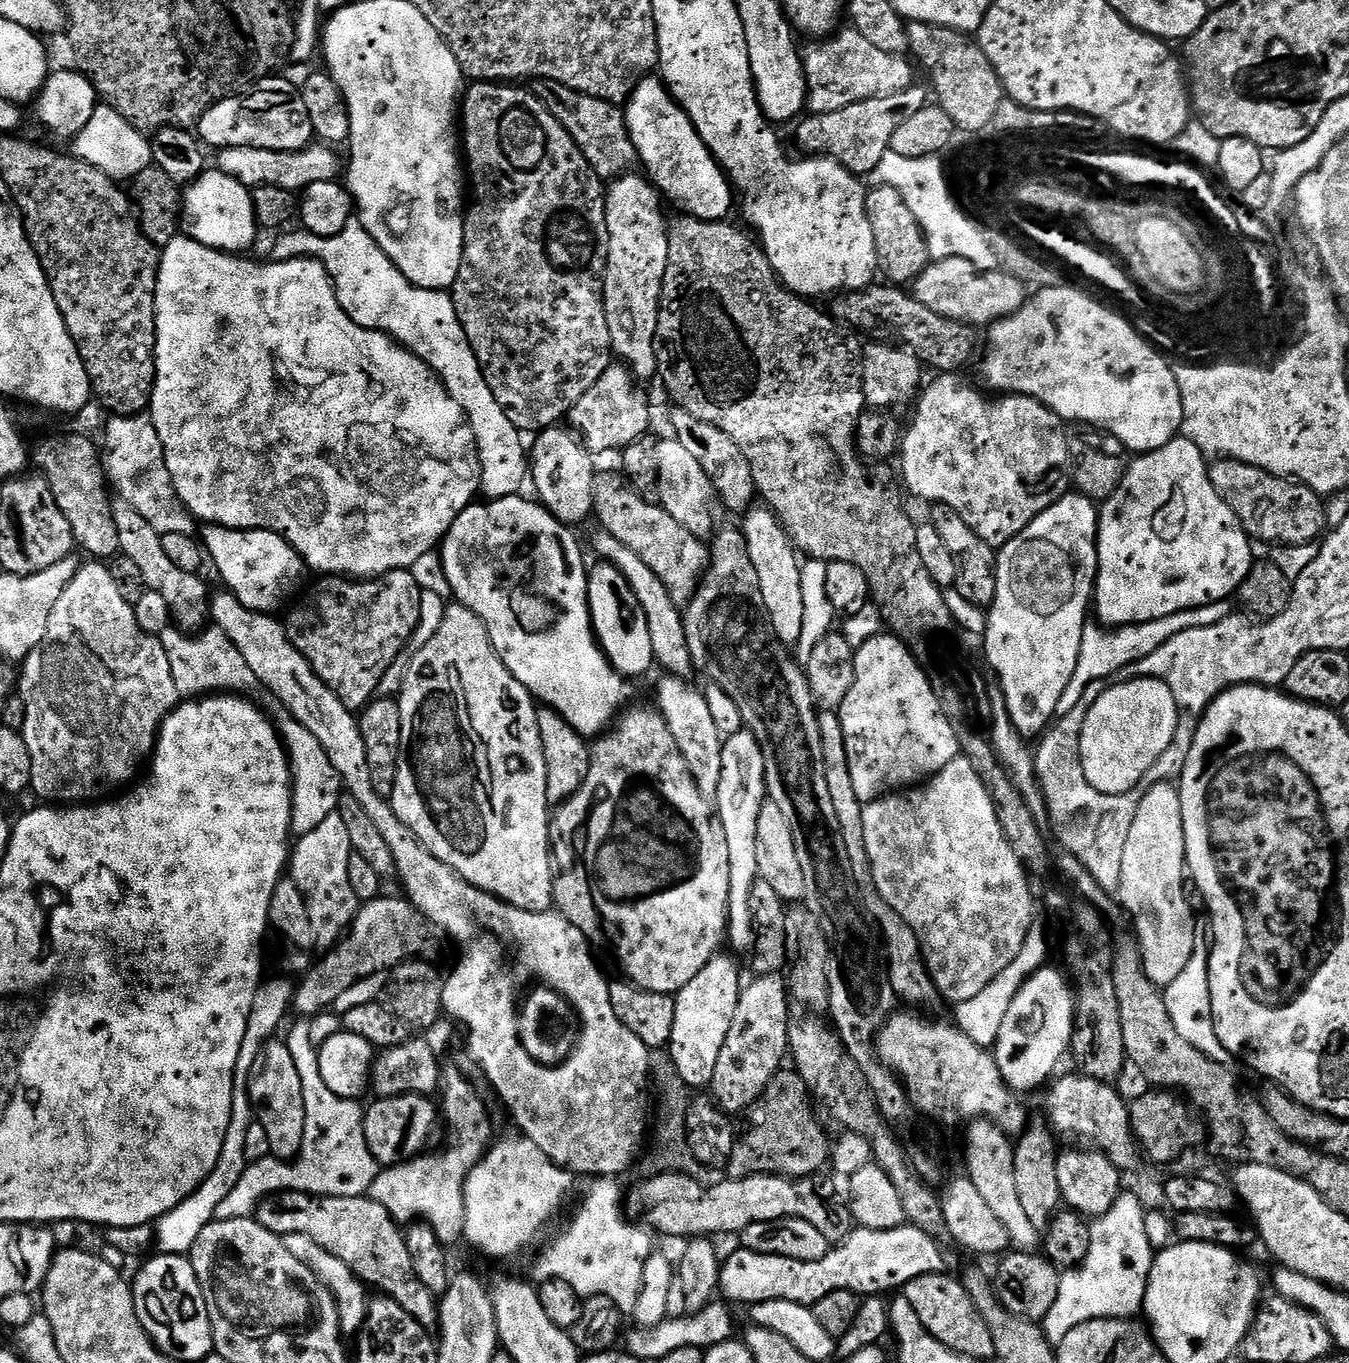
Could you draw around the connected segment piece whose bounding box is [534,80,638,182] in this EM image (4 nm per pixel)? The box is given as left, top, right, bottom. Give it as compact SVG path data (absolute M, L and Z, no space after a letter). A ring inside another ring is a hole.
M545 80L535 85L534 91L540 101L562 122L562 126L574 138L574 142L586 154L586 162L600 179L611 182L618 176L633 171L637 167L636 147L628 133L628 123L624 117L625 109L618 104L611 104L602 98L594 98L590 94L575 92L570 86L562 86L562 82Z

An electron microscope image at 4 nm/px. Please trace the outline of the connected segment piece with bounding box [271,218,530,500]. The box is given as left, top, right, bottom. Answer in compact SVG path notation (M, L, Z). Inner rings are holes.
M353 218L342 234L322 238L303 230L285 231L272 248L271 259L298 260L311 258L320 261L336 288L336 297L346 314L358 326L375 332L385 332L407 351L413 352L440 377L446 390L462 406L474 430L480 459L480 492L488 500L515 496L530 476L530 456L520 429L502 414L502 406L490 394L486 378L478 366L478 358L458 322L454 302L447 291L417 288L396 269L394 262L374 242L359 219ZM285 235L285 236L284 236ZM524 440L525 444L524 444Z

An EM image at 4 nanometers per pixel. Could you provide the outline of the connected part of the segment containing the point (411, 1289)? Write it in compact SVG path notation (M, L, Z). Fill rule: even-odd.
M276 1192L273 1196L267 1196L263 1204L256 1207L254 1219L266 1230L270 1230L279 1236L289 1236L290 1234L306 1234L326 1254L338 1258L338 1262L346 1262L350 1270L361 1282L369 1289L380 1288L383 1295L392 1297L420 1323L426 1331L435 1333L440 1327L440 1306L438 1297L430 1290L426 1290L425 1284L418 1279L418 1274L414 1274L414 1262L408 1249L408 1237L402 1231L401 1225L397 1224L396 1219L382 1206L382 1202L373 1200L371 1195L362 1196L312 1196L309 1192Z

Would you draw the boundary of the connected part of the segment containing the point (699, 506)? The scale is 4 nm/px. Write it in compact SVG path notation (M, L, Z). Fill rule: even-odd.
M674 438L661 439L657 443L656 453L658 454L660 507L666 510L666 514L670 514L670 518L682 522L682 526L686 526L690 534L701 538L711 537L717 527L716 520L712 517L712 507L717 507L718 497L710 478L706 478L706 470L702 470L702 465L688 453L686 446L682 446L682 442Z

